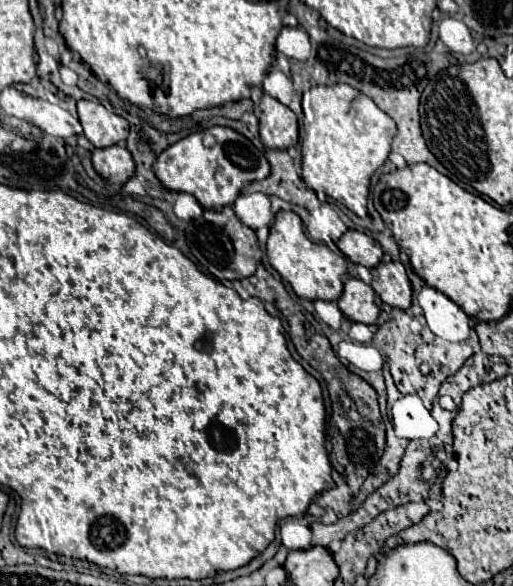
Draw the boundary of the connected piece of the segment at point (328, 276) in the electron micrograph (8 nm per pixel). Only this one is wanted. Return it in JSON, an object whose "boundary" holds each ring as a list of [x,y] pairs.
{"boundary":[[[290,210],[278,212],[270,228],[268,262],[272,264],[272,268],[280,272],[284,280],[290,282],[292,290],[300,298],[308,298],[312,302],[314,300],[338,300],[342,294],[342,286],[344,286],[342,280],[348,270],[346,258],[340,254],[334,254],[330,248],[322,244],[314,244],[312,240],[308,240],[308,236],[304,234],[300,216]]]}

